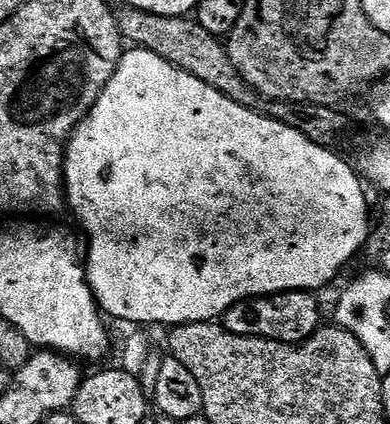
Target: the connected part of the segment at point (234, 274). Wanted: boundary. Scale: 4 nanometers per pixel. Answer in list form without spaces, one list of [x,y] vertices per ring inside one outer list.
[[[140,48],[126,49],[111,80],[103,88],[88,115],[73,130],[69,145],[65,148],[65,197],[68,209],[77,213],[77,218],[89,237],[87,273],[89,287],[93,290],[98,307],[110,319],[113,317],[121,322],[142,322],[145,326],[165,325],[165,328],[172,328],[188,322],[212,322],[220,319],[236,302],[242,302],[245,298],[264,298],[271,294],[285,294],[289,290],[317,292],[320,286],[327,285],[360,250],[362,253],[366,249],[371,237],[369,202],[365,199],[366,187],[356,169],[350,163],[348,166],[333,152],[330,147],[312,142],[287,124],[232,102],[215,88],[203,84],[203,80],[195,80],[195,76],[155,56],[155,52]]]

